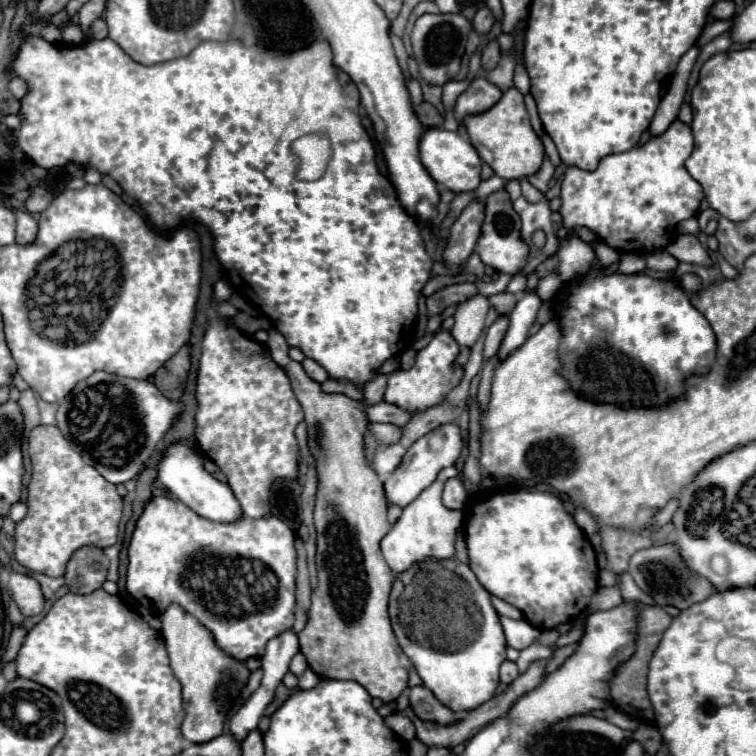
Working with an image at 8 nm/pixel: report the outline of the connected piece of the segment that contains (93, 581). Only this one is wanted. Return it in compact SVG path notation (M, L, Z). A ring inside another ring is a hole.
M85 546L73 554L67 564L65 584L73 594L91 594L101 588L107 576L109 560L101 548Z

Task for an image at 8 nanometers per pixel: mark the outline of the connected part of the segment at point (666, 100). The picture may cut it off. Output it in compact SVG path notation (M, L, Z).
M687 50L673 74L673 80L671 80L671 86L667 90L667 94L663 96L655 116L653 116L653 122L649 126L651 134L657 136L657 134L663 134L671 122L677 118L677 112L683 104L683 96L685 96L685 90L687 90L687 80L689 80L689 74L693 70L693 64L699 56L699 50Z

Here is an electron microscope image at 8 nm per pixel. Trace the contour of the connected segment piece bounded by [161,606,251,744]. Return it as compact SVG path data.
M169 606L169 610L161 614L161 622L163 622L161 636L167 646L171 670L183 686L185 718L181 722L181 734L193 744L205 744L221 736L227 710L247 684L251 670L243 662L237 662L223 654L213 642L209 630L205 630L197 622L197 618L185 614L181 606Z

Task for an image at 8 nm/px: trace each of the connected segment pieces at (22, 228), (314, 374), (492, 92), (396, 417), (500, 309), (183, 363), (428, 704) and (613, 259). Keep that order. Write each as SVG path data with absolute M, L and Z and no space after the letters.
M15 210L15 216L17 216L17 238L15 238L15 242L17 244L33 242L37 238L37 230L39 230L35 218L23 210Z
M305 358L303 362L301 362L303 366L305 366L305 372L313 378L313 380L317 380L317 382L325 382L327 378L329 378L329 372L321 366L321 364L317 364L315 360L311 360L311 358Z
M475 78L469 84L469 88L463 94L459 94L459 98L455 102L455 110L453 110L455 120L459 124L463 124L463 120L467 116L483 114L499 100L501 100L501 90L495 84L491 84L487 78Z
M377 402L377 404L369 404L365 406L365 414L371 422L391 422L397 426L403 426L411 420L411 412L403 412L401 408L387 404L387 402Z
M503 292L503 294L497 294L497 296L489 296L487 300L497 310L499 316L507 316L517 304L517 296L513 296L509 292Z
M183 346L175 356L171 356L161 370L155 372L153 384L157 390L169 398L169 400L179 400L183 394L183 384L187 380L189 372L189 348Z
M415 686L409 690L409 702L413 712L421 718L421 720L429 720L429 722L439 722L439 724L449 724L455 722L455 714L453 710L449 710L447 706L443 706L441 702L437 702L437 698L433 696L431 690L427 690L425 686Z
M601 242L599 246L597 246L597 260L603 264L603 266L609 266L609 264L617 264L619 262L619 258L621 258L621 252L619 250L615 250L615 248L611 248L611 246L607 246L605 242Z

